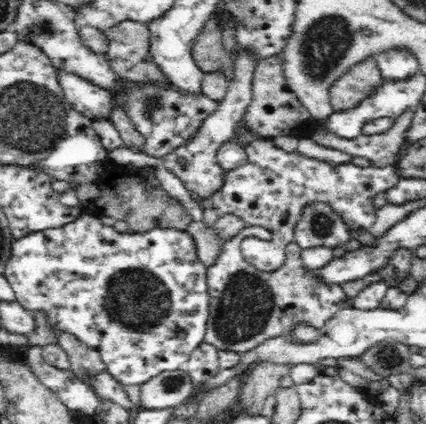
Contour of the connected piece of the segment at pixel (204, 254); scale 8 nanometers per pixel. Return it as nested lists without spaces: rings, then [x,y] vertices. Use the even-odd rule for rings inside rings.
[[[193,222],[186,230],[195,243],[196,253],[205,267],[213,266],[221,256],[227,239],[219,236],[214,227],[207,227],[204,222]]]

